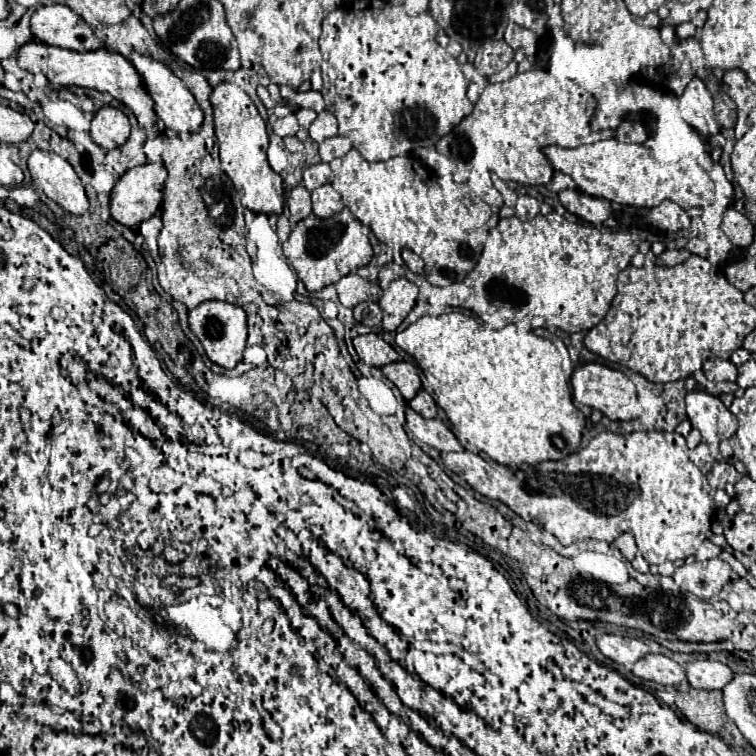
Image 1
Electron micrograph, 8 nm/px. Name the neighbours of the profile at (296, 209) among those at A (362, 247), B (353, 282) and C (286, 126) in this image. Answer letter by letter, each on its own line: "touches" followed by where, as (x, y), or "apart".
A: touches (302, 218)
B: apart
C: apart

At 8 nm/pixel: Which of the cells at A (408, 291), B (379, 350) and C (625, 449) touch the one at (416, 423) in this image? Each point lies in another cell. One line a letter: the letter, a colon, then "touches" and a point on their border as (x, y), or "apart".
A: apart
B: apart
C: touches (454, 451)

